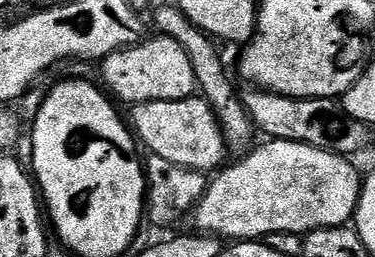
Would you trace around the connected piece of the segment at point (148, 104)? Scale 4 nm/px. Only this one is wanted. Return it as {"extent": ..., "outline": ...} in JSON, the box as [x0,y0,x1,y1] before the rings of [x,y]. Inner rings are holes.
{"extent":[129,95,229,175],"outline":[[[192,95],[176,101],[143,101],[140,105],[131,105],[129,111],[130,128],[138,144],[144,150],[147,148],[150,156],[161,156],[177,167],[204,175],[218,170],[228,160],[226,157],[229,157],[229,150],[222,127],[210,103],[202,95]]]}

